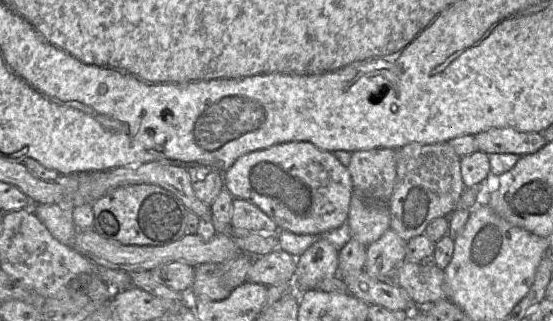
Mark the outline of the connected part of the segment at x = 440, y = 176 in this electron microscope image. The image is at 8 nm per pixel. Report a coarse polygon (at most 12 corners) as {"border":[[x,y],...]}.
{"border":[[448,143],[397,150],[390,228],[448,217],[466,187]]}

